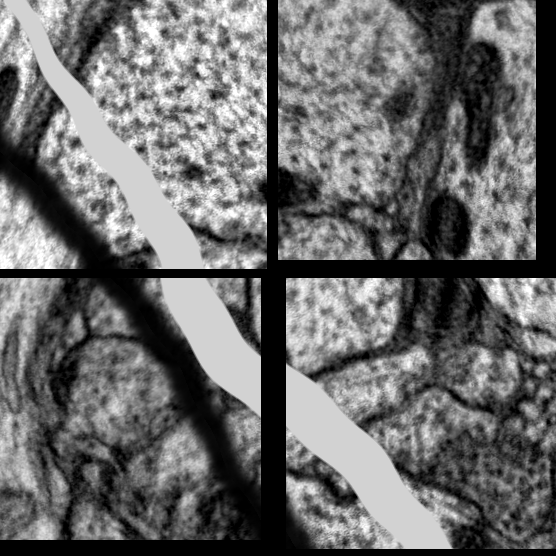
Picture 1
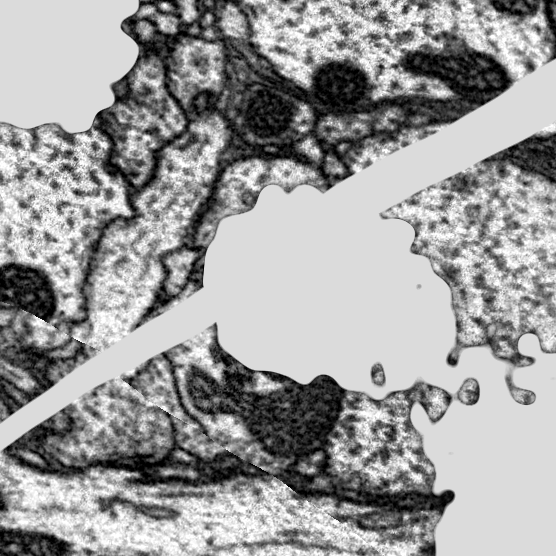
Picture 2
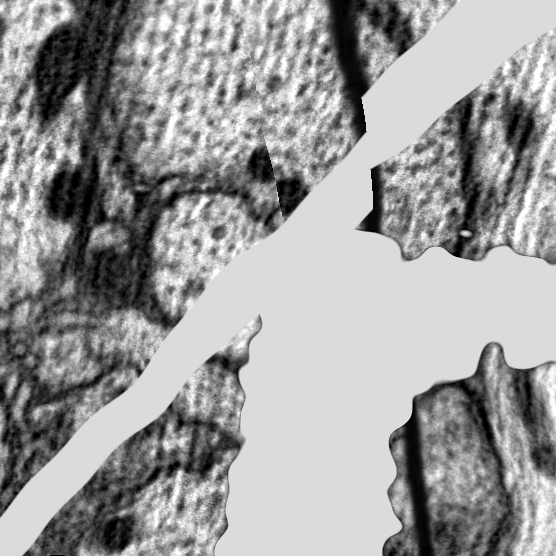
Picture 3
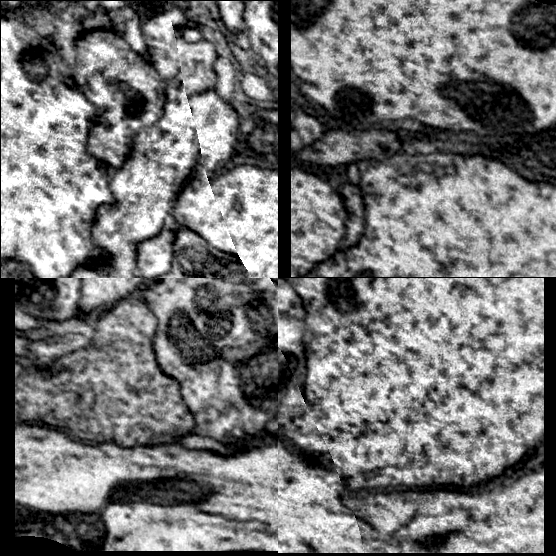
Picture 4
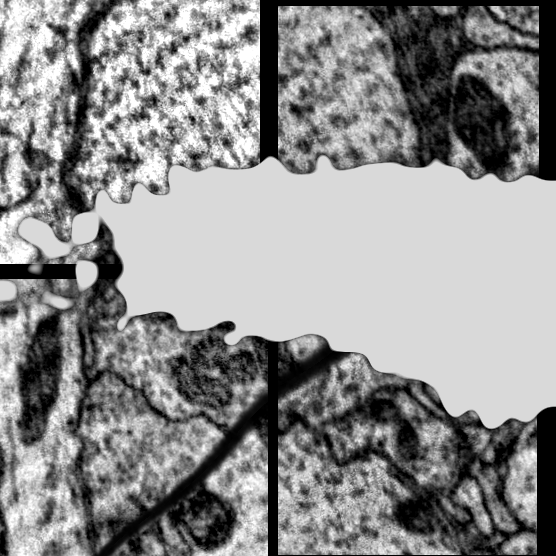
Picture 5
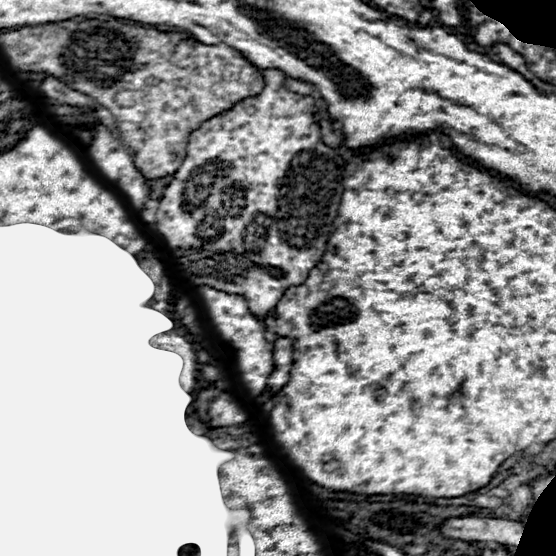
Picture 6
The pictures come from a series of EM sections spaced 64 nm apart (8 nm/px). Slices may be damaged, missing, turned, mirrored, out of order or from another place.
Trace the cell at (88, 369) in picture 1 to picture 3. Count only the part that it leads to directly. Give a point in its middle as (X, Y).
(439, 471)

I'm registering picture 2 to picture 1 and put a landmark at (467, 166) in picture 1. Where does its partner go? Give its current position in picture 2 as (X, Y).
(396, 68)

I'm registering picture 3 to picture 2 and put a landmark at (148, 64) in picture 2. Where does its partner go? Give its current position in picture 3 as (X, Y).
(70, 405)

